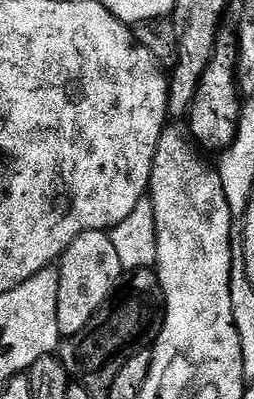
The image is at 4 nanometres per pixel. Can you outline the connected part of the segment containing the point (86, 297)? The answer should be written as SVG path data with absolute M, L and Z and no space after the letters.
M92 230L83 232L83 236L69 245L59 259L56 272L59 276L59 332L70 338L83 332L83 328L87 328L87 320L91 320L100 306L113 297L122 281L123 269L110 235L103 230Z

